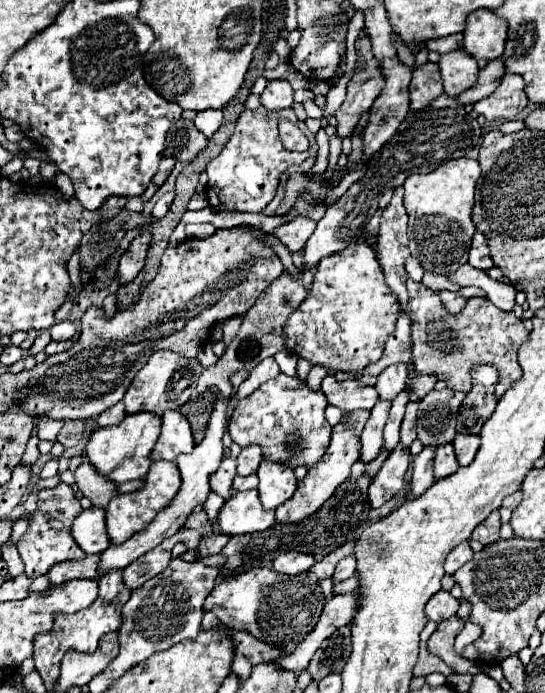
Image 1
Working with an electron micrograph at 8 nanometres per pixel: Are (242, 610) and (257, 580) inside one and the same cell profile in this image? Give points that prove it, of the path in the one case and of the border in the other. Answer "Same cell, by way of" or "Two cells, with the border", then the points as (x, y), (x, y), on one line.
Same cell, by way of (251, 596)

